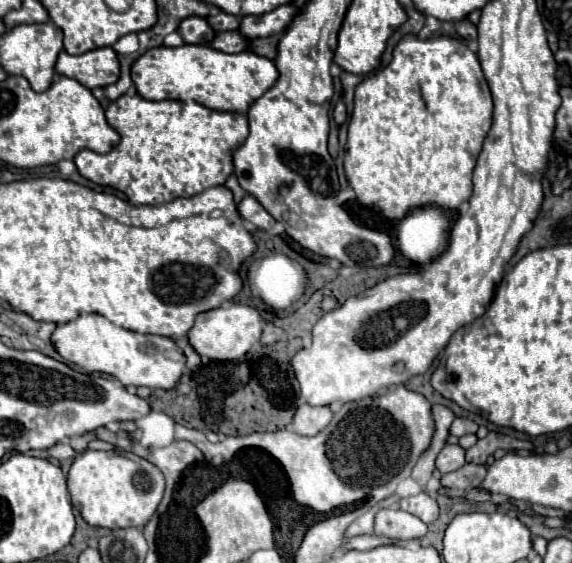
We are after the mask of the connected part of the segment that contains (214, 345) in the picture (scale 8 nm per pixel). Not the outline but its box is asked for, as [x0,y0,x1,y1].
[188,302,262,360]

